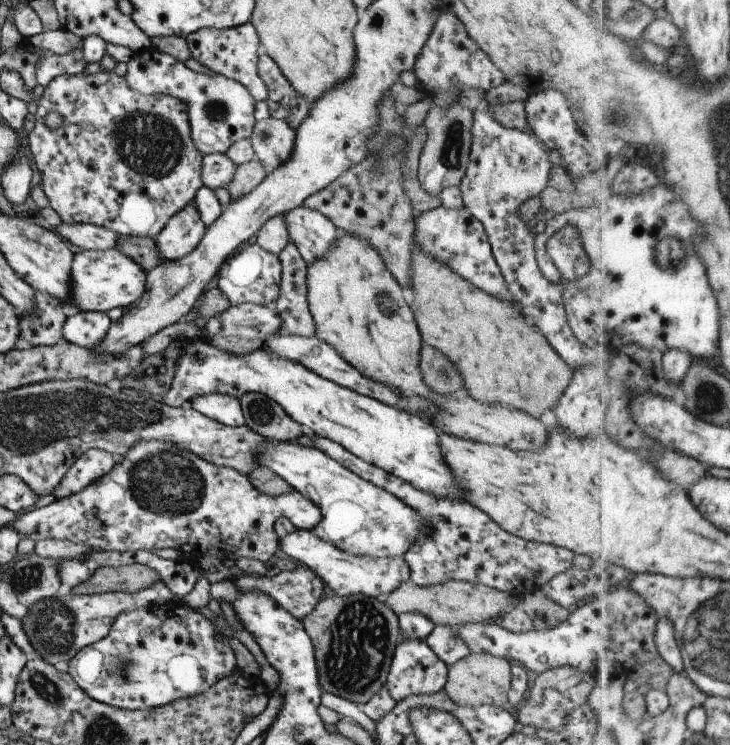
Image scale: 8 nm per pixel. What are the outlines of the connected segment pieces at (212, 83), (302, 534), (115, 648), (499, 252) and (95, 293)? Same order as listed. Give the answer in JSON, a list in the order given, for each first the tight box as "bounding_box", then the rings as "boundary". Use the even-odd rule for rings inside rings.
[{"bounding_box":[124,47,257,155],"boundary":[[[153,47],[134,53],[126,65],[128,72],[124,80],[132,90],[147,96],[174,96],[188,104],[190,138],[202,155],[225,154],[234,142],[252,136],[257,122],[254,118],[256,102],[242,84],[223,75],[193,72],[184,63]]]},{"bounding_box":[278,529,410,600],"boundary":[[[296,529],[286,536],[278,537],[278,547],[281,548],[283,556],[298,560],[300,564],[310,568],[324,585],[339,596],[362,594],[383,600],[402,582],[410,579],[410,570],[403,557],[373,558],[366,554],[357,556],[336,548],[334,544],[321,540],[308,530]]]},{"bounding_box":[68,601,238,711],"boundary":[[[172,601],[164,604],[163,606],[153,606],[122,613],[117,617],[117,620],[114,620],[114,624],[112,624],[110,632],[108,632],[108,636],[106,636],[106,638],[102,638],[99,642],[82,648],[82,650],[80,650],[80,652],[70,660],[68,673],[72,678],[74,678],[78,687],[82,688],[82,691],[86,692],[86,695],[90,696],[93,700],[118,709],[127,709],[130,711],[137,709],[160,708],[160,706],[172,704],[173,701],[176,702],[176,700],[182,700],[182,698],[202,694],[207,692],[222,678],[230,677],[238,664],[236,654],[234,654],[234,650],[230,648],[230,642],[228,642],[230,636],[235,634],[234,629],[226,622],[226,618],[224,618],[224,616],[215,616],[214,618],[214,622],[210,621],[196,609],[186,608],[186,605],[182,601]],[[217,634],[222,637],[222,640],[219,641],[216,638]]]},{"bounding_box":[459,101,603,370],"boundary":[[[485,101],[472,110],[472,118],[469,160],[459,187],[465,210],[483,225],[502,280],[510,296],[514,296],[512,303],[520,304],[519,313],[524,321],[548,339],[550,346],[570,368],[575,370],[590,365],[603,353],[586,349],[575,337],[565,311],[563,288],[552,284],[542,274],[535,257],[535,237],[528,229],[528,222],[518,216],[518,208],[528,198],[544,192],[548,186],[552,163],[547,150],[532,132],[503,128],[490,114],[490,105]]]},{"bounding_box":[68,249,147,313],"boundary":[[[117,249],[83,250],[74,254],[70,273],[72,300],[68,304],[79,311],[108,313],[114,307],[126,310],[138,303],[146,292],[147,273],[138,266],[136,260]]]}]

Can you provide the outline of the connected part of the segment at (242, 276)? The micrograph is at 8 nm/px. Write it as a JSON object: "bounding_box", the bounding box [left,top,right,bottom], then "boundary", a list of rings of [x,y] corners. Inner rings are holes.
{"bounding_box":[218,241,282,306],"boundary":[[[251,241],[235,251],[220,266],[221,277],[218,289],[228,298],[230,305],[253,303],[259,306],[273,306],[278,300],[282,266],[278,255],[263,250],[257,243]]]}

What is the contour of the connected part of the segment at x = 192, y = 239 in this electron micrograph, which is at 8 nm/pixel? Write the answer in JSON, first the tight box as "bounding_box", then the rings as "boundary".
{"bounding_box":[155,201,206,261],"boundary":[[[191,201],[168,220],[166,227],[155,238],[158,256],[162,261],[182,259],[194,252],[206,228],[195,202]]]}

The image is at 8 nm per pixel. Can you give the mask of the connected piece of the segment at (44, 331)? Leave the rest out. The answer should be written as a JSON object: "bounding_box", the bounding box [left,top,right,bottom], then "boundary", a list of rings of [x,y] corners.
{"bounding_box":[18,293,67,345],"boundary":[[[44,293],[36,297],[34,314],[18,313],[20,318],[20,340],[39,345],[54,345],[62,340],[62,328],[67,320],[63,312],[63,304],[50,294]]]}

